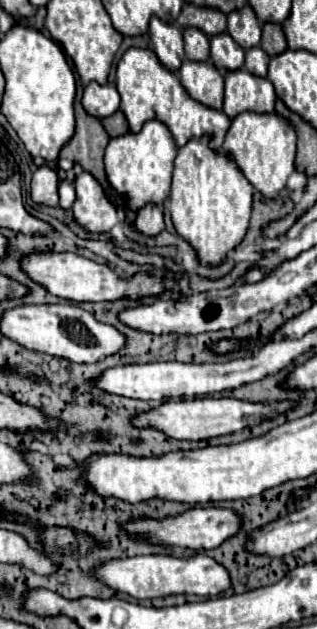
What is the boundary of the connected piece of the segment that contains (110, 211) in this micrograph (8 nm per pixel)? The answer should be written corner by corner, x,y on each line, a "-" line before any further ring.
83,171
75,179
75,189
77,199
73,203
73,215
83,227
93,233
107,233
121,221
117,205
91,173

